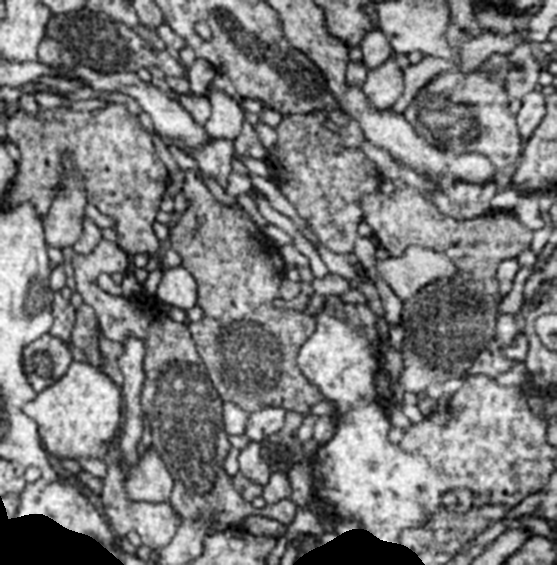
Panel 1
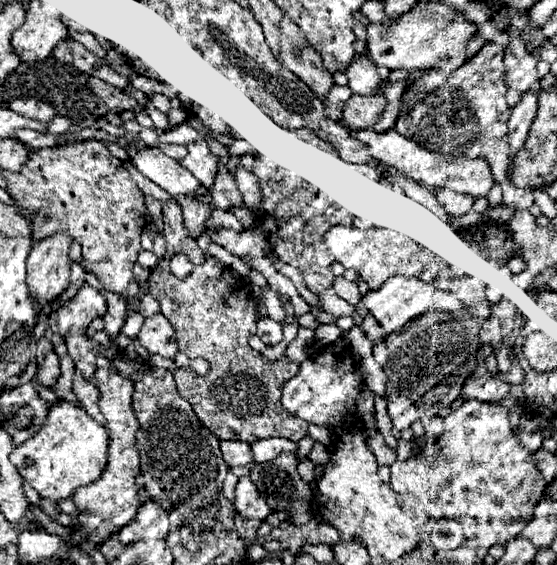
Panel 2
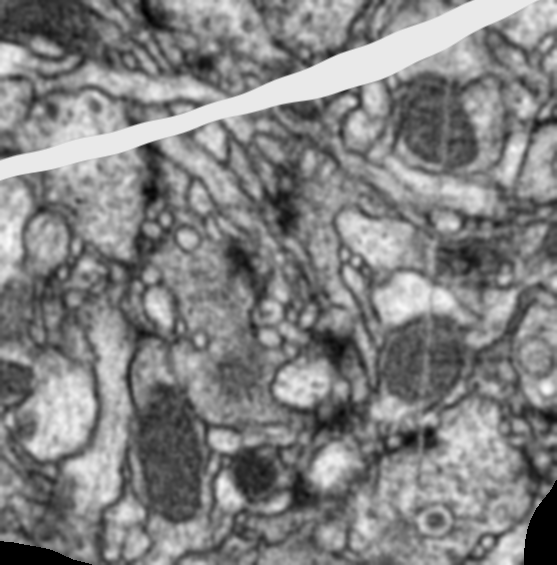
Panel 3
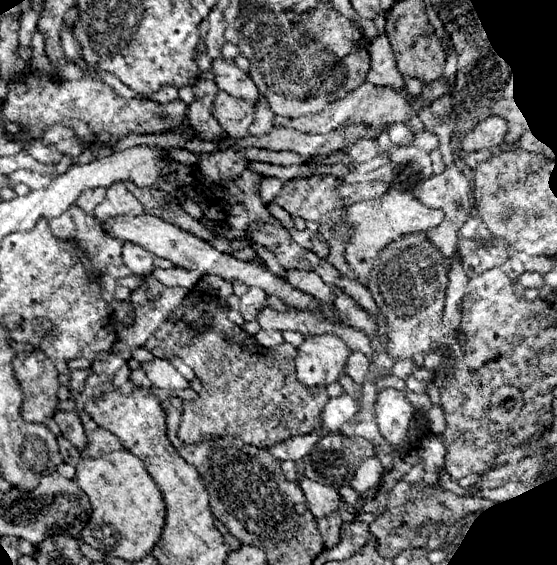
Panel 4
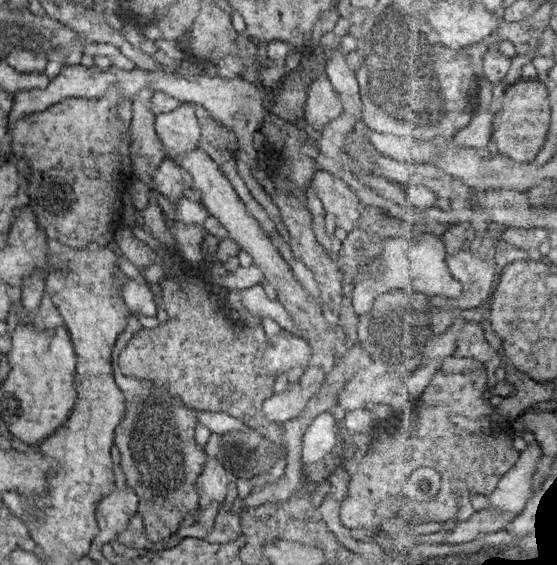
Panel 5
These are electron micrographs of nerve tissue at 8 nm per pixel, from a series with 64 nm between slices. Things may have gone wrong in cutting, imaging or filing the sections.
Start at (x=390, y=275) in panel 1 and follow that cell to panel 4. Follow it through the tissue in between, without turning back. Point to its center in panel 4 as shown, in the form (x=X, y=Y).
(x=376, y=223)

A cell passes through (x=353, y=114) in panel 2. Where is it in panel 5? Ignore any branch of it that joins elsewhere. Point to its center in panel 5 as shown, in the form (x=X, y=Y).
(x=324, y=105)

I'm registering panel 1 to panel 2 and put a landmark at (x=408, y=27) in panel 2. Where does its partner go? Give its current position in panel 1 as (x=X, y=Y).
(x=425, y=14)

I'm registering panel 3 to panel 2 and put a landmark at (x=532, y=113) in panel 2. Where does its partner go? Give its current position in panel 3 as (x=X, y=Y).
(x=526, y=142)

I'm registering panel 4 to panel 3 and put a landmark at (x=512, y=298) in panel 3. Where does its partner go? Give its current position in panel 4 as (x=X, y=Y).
(x=457, y=176)

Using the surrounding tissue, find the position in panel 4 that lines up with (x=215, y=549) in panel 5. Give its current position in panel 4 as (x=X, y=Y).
(x=354, y=560)

